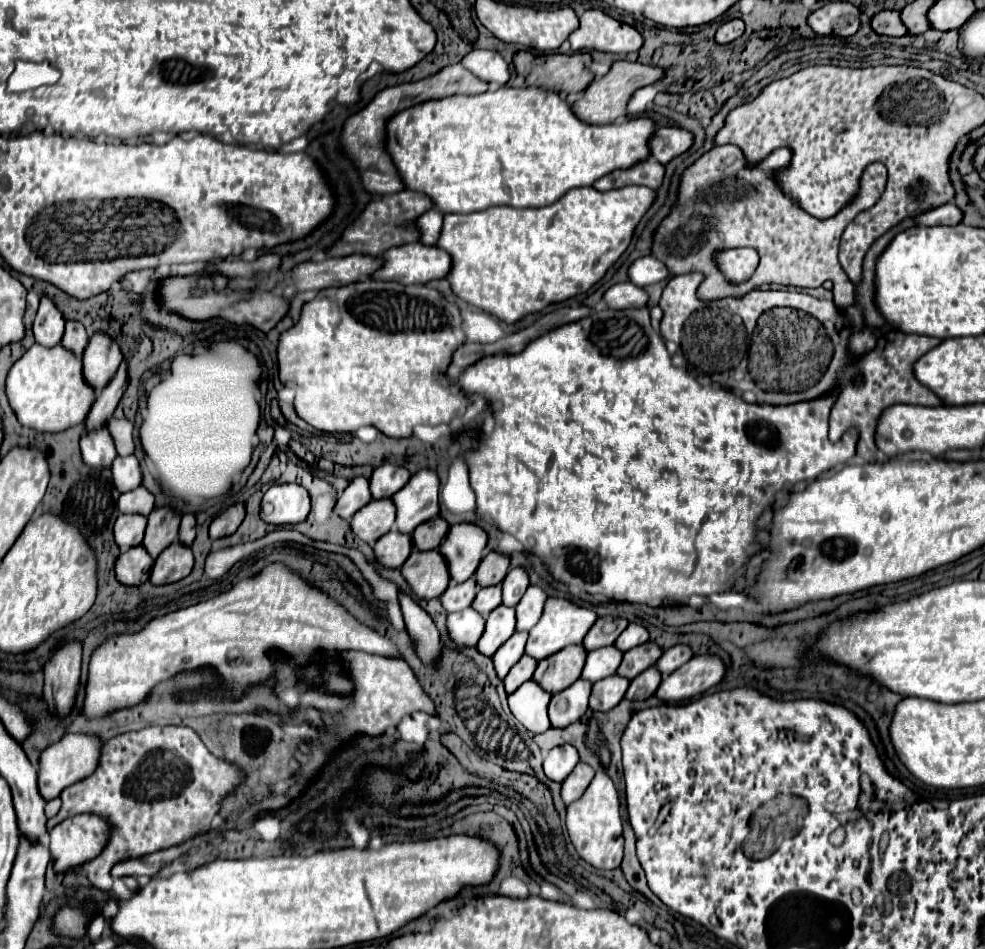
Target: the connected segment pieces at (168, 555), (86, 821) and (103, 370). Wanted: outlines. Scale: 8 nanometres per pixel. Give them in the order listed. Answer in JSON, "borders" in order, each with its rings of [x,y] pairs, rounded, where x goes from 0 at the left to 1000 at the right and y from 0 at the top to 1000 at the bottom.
{"borders":[[[[176,571],[172,577],[168,577],[161,588],[157,590],[153,599],[151,613],[157,617],[182,613],[184,609],[192,607],[196,599],[196,584],[192,575],[186,575],[182,571]]],[[[80,858],[58,868],[50,881],[50,896],[58,919],[68,919],[78,910],[96,904],[109,889],[111,872],[101,860]]],[[[94,352],[84,371],[84,398],[101,415],[121,390],[125,375],[121,365],[107,352]]]]}

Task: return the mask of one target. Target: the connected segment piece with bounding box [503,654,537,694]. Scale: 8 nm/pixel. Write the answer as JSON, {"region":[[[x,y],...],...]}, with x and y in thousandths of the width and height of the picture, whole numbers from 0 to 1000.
{"region":[[[529,691],[529,695],[517,706],[517,710],[513,712],[511,721],[513,721],[513,729],[515,731],[521,731],[531,719],[539,717],[541,708],[543,708],[543,702],[545,702],[545,695],[539,693],[539,691]]]}

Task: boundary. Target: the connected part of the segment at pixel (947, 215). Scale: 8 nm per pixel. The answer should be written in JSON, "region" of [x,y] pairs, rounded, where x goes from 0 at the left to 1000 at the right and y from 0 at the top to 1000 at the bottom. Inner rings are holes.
{"region":[[[963,213],[963,215],[957,215],[957,217],[951,217],[947,221],[941,221],[937,226],[931,226],[927,230],[927,234],[931,238],[970,238],[976,234],[976,221]]]}

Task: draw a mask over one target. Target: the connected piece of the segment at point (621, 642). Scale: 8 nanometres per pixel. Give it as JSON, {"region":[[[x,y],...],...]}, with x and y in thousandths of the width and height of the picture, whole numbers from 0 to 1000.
{"region":[[[639,658],[632,666],[630,666],[630,670],[624,674],[624,683],[626,685],[630,685],[630,687],[637,687],[637,685],[641,685],[641,683],[645,683],[645,681],[651,681],[653,677],[657,677],[659,674],[659,666],[653,662],[653,660],[649,660],[649,658]]]}

